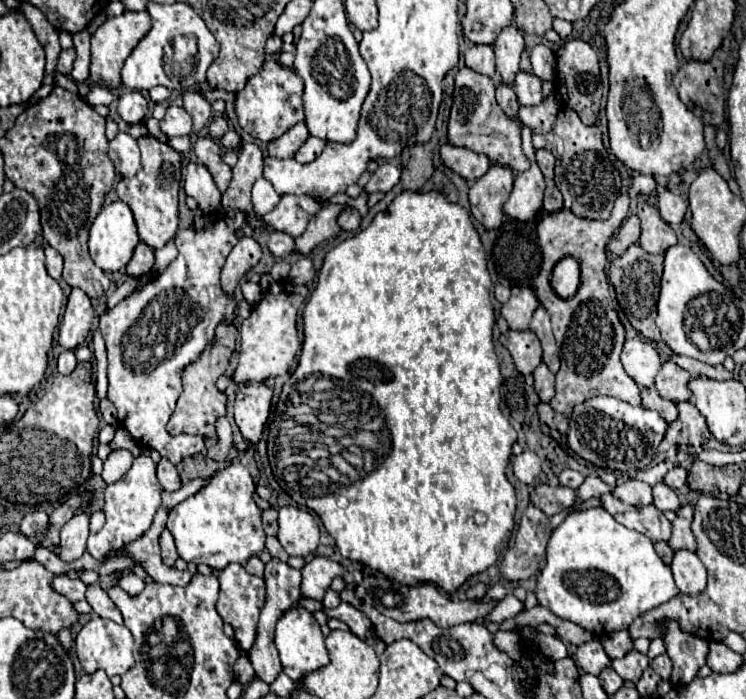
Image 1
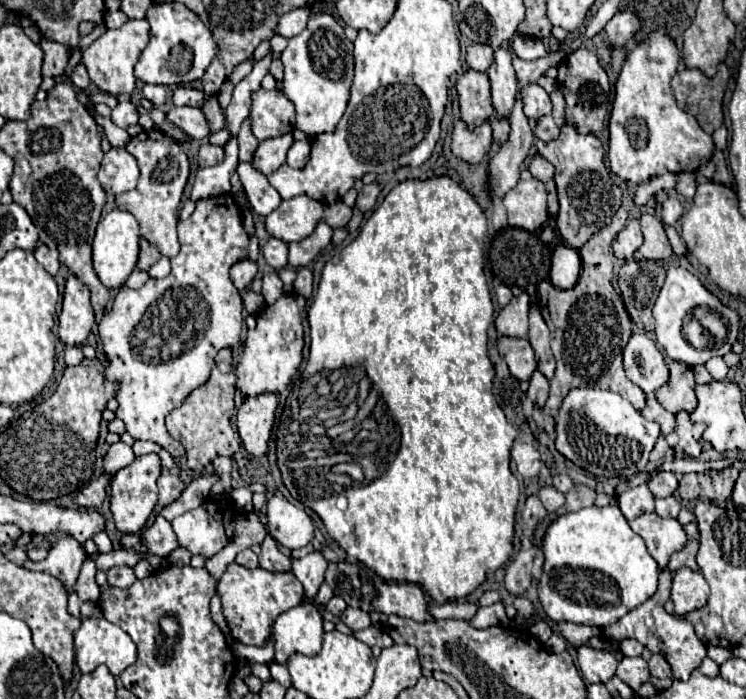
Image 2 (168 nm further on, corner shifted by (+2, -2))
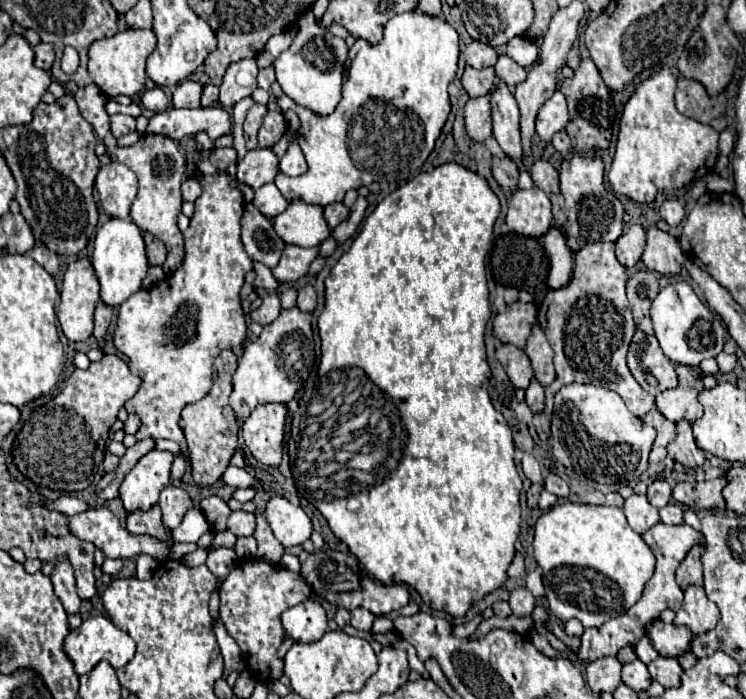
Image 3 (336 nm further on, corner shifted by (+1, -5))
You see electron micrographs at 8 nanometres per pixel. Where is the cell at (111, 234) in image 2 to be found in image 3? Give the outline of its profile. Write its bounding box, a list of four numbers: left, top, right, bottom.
[92,217,148,307]

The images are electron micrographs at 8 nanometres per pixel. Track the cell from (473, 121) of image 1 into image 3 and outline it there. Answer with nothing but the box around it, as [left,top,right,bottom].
[460,67,496,99]

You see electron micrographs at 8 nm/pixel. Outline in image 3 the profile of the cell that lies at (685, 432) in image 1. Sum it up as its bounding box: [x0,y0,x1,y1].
[668,419,706,468]

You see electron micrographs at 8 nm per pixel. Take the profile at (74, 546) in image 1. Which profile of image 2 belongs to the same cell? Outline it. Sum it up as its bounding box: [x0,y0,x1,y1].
[25,534,85,594]

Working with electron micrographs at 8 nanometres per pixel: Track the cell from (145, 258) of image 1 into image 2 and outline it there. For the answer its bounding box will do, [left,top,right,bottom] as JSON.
[137,238,161,270]

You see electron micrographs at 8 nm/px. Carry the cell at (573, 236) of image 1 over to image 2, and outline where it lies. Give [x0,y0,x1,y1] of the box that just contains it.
[539,208,645,416]

